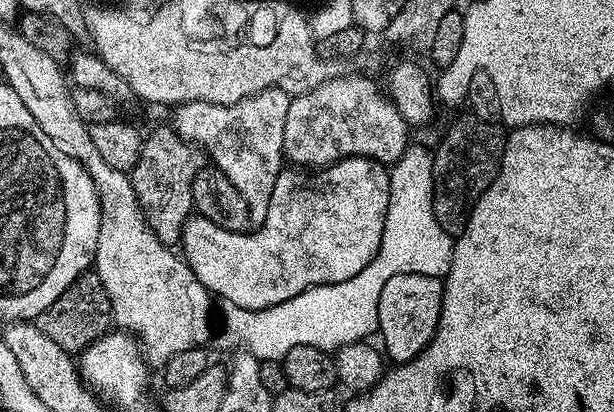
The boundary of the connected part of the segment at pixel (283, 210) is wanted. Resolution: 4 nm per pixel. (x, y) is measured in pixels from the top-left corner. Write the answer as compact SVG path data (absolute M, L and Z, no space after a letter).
M344 157L342 161L336 161L334 165L327 165L312 171L302 171L297 167L285 167L277 177L275 191L271 195L271 207L267 207L267 219L260 227L254 228L248 233L232 233L211 223L211 219L200 215L191 215L185 220L179 249L183 254L183 260L191 267L191 271L197 276L199 283L203 283L203 287L208 289L214 298L229 299L244 309L270 309L279 303L287 303L287 299L295 299L295 295L307 291L311 287L343 283L347 279L355 279L355 275L359 275L359 271L363 271L363 267L367 267L377 259L377 252L383 239L383 227L388 206L389 169L380 161L373 161L369 157Z

